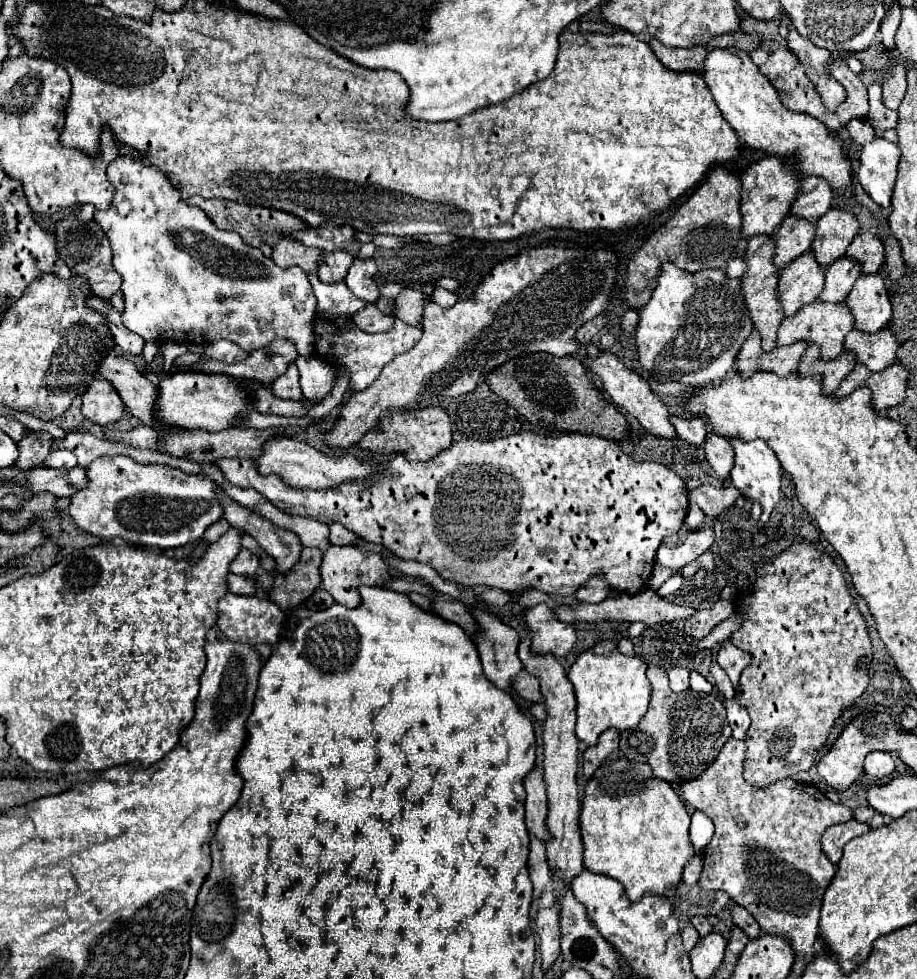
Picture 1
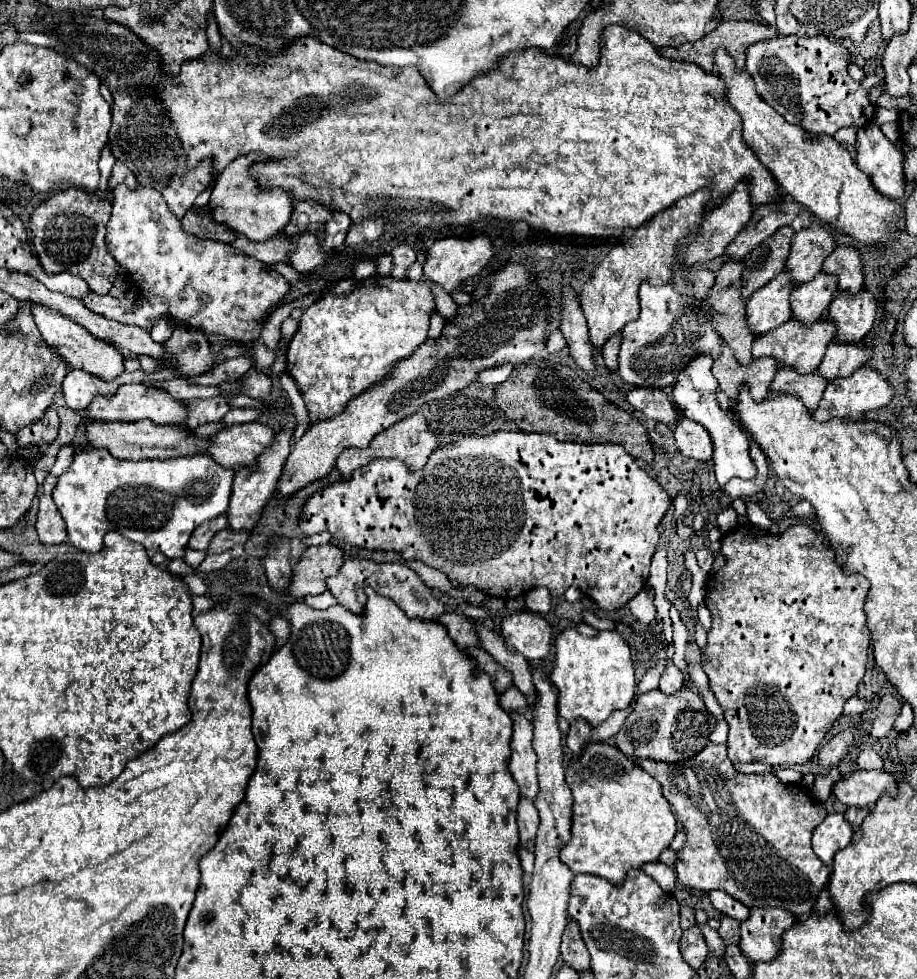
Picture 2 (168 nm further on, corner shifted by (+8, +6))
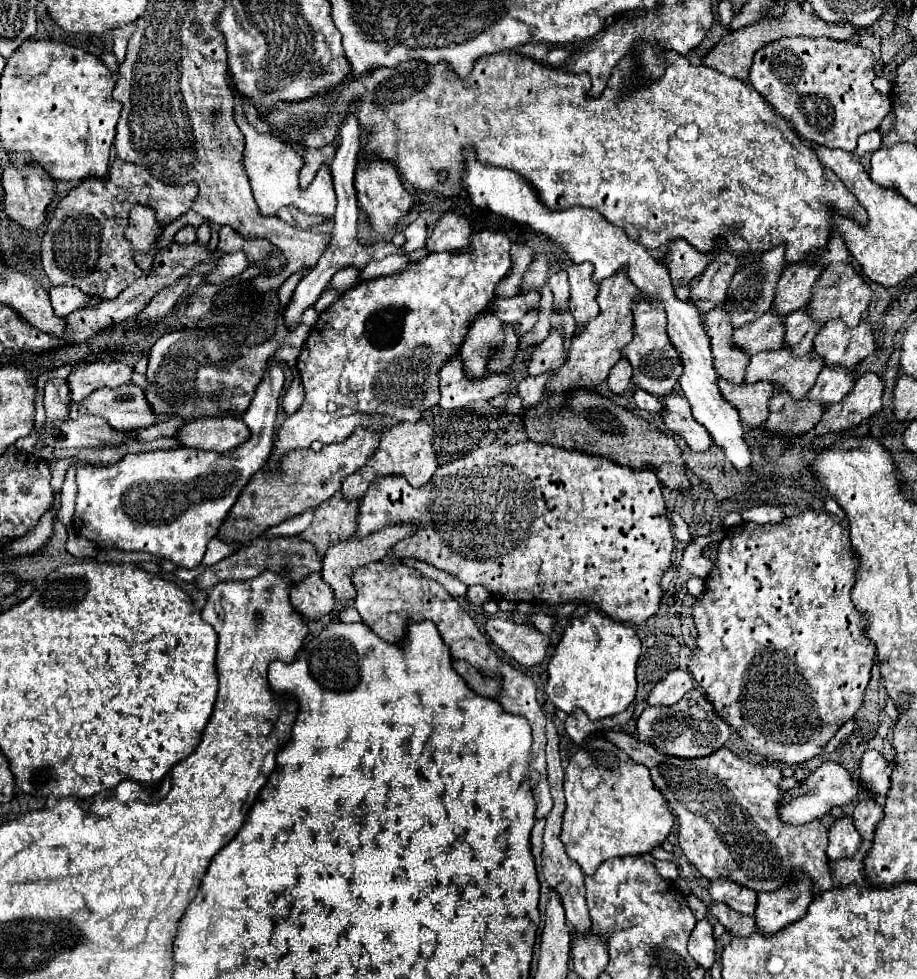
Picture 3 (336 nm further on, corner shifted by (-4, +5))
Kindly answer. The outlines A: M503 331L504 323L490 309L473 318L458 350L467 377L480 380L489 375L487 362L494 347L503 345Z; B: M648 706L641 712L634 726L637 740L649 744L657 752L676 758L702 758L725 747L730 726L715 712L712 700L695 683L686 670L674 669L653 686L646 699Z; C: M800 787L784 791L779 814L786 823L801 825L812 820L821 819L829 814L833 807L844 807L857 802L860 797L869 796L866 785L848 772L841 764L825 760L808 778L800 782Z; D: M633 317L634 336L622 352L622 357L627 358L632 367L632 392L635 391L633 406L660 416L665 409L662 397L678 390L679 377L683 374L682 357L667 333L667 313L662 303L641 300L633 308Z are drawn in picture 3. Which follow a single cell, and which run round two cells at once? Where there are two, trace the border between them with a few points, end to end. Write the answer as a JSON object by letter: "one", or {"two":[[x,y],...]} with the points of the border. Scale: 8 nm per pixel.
{"A":"one","B":{"two":[[695,684],[692,689],[673,704],[649,705]]},"C":"one","D":{"two":[[633,387],[641,387],[661,397]]}}

